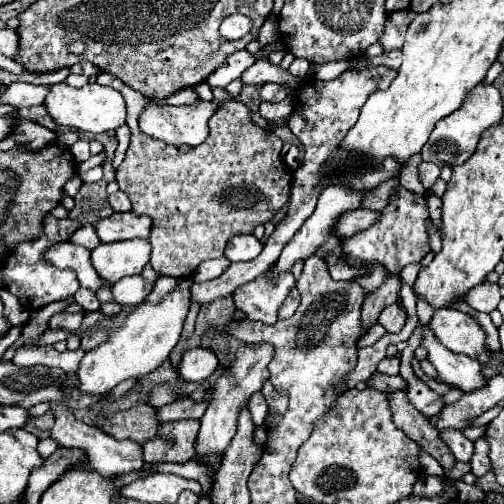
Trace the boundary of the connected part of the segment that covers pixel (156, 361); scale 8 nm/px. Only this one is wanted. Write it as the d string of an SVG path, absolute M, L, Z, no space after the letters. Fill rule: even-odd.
M190 278L178 280L178 290L168 294L164 302L160 304L142 304L136 306L136 310L126 318L122 330L110 338L110 342L104 342L102 346L86 352L86 356L80 362L78 368L78 392L80 394L106 394L116 384L128 380L128 378L142 378L148 372L162 366L172 348L178 344L182 334L182 324L188 314L188 294L186 286L190 286Z

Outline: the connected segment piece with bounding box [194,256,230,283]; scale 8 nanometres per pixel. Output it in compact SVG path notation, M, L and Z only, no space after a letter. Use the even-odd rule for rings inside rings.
M218 258L218 260L206 260L200 268L197 268L194 274L194 282L202 283L203 281L210 281L224 274L224 270L230 266L228 258Z

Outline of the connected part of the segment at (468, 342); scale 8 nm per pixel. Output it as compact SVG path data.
M442 308L436 310L430 328L434 330L436 338L440 342L458 354L466 354L470 358L478 358L480 354L486 354L486 332L482 326L468 314L454 310L454 308Z

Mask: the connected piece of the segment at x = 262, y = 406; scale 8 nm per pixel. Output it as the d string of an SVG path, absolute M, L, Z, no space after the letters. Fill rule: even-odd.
M256 392L256 394L250 396L248 406L250 406L250 412L252 412L254 424L262 426L264 420L266 420L266 414L268 414L268 402L266 402L266 398L260 392Z

